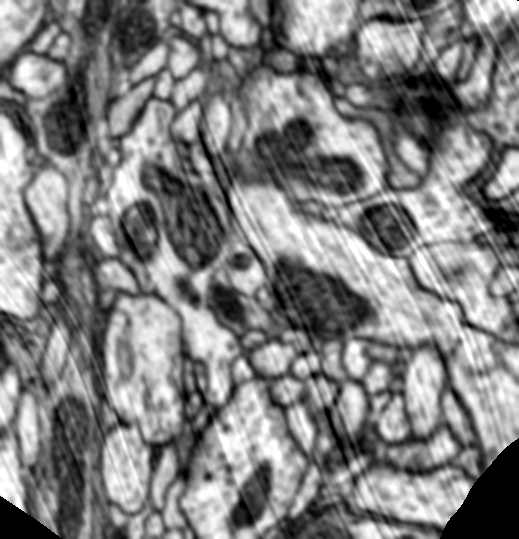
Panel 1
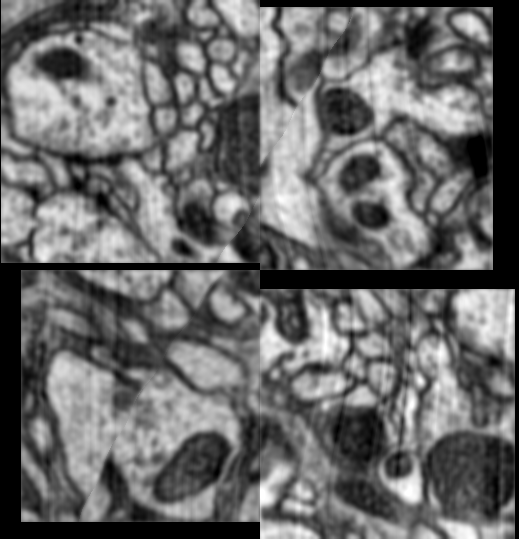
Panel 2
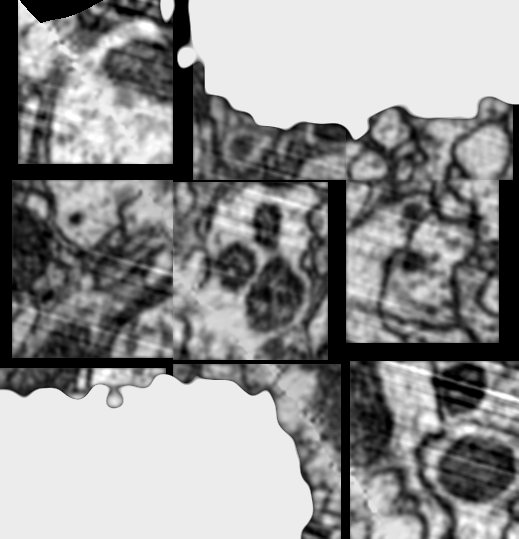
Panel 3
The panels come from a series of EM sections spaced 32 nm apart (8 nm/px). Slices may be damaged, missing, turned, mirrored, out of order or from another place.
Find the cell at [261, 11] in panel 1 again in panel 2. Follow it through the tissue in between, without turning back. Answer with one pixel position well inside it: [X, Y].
[456, 348]

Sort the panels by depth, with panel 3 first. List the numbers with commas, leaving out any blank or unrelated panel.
3, 2, 1

